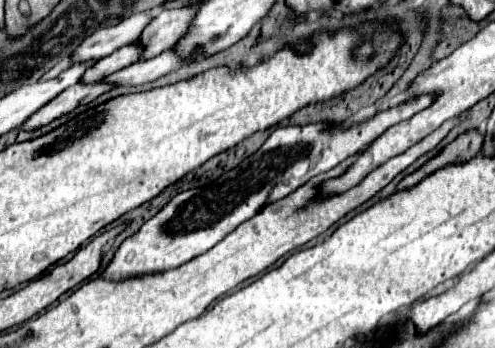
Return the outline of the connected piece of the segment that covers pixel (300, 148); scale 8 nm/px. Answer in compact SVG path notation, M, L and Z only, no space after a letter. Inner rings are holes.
M419 97L415 101L387 109L361 125L351 127L327 123L277 127L249 159L245 159L229 173L223 173L215 183L177 193L157 215L145 221L137 233L133 233L119 245L111 263L103 271L103 277L119 283L131 277L175 269L191 261L193 257L205 253L215 243L219 243L221 237L231 233L239 223L251 219L265 205L283 199L315 175L325 173L347 157L359 153L369 143L373 143L385 129L429 107L431 101L431 97Z

